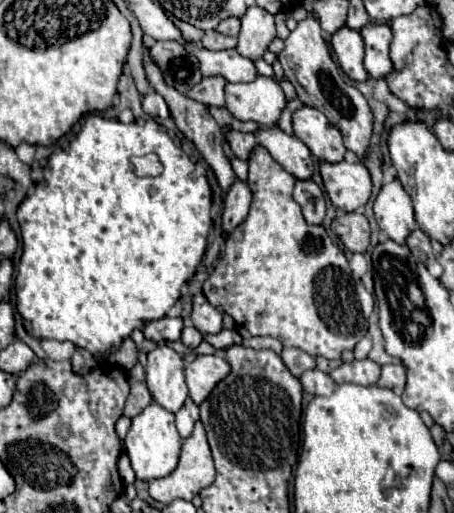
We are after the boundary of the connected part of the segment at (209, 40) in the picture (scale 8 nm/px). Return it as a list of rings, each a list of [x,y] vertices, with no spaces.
[[[207,31],[201,43],[209,51],[223,51],[223,49],[237,47],[237,39],[235,37],[227,37],[227,35],[221,35],[217,31]]]

